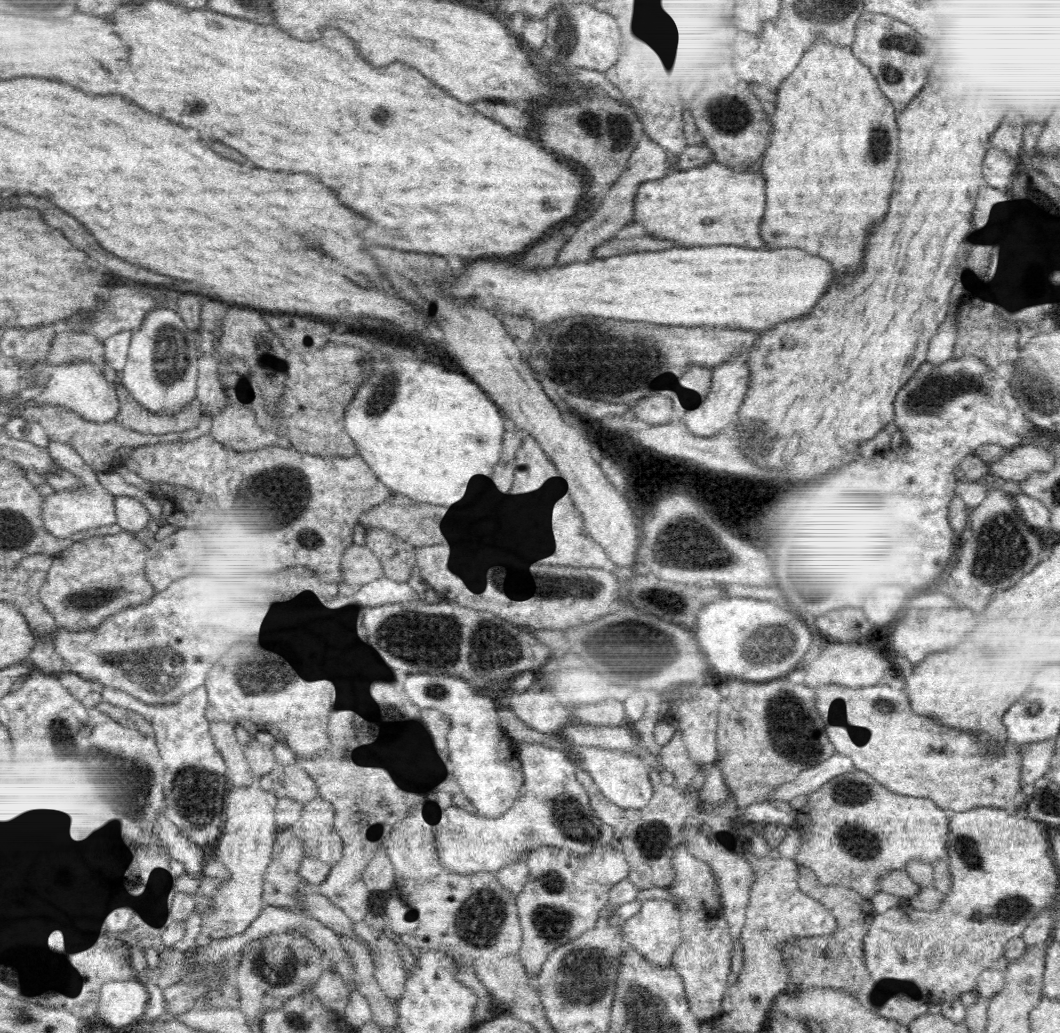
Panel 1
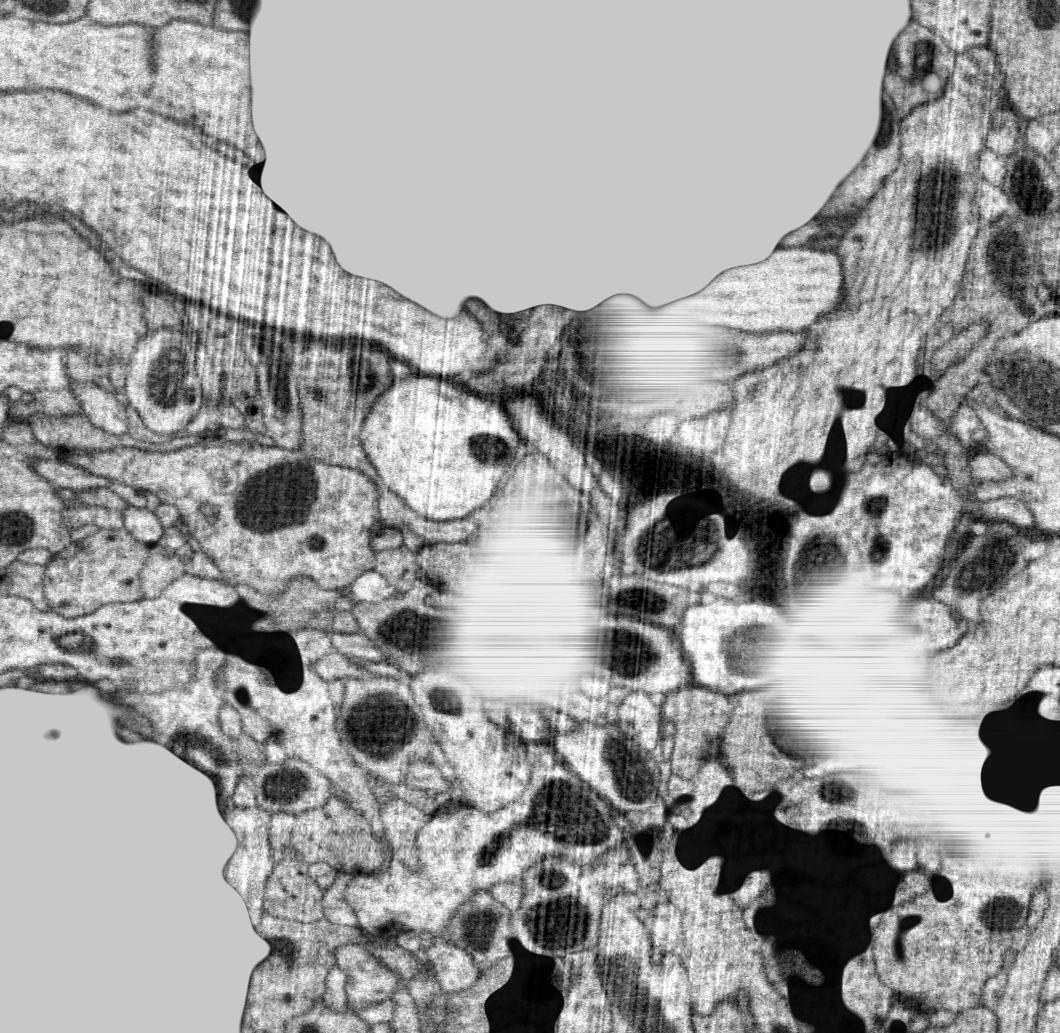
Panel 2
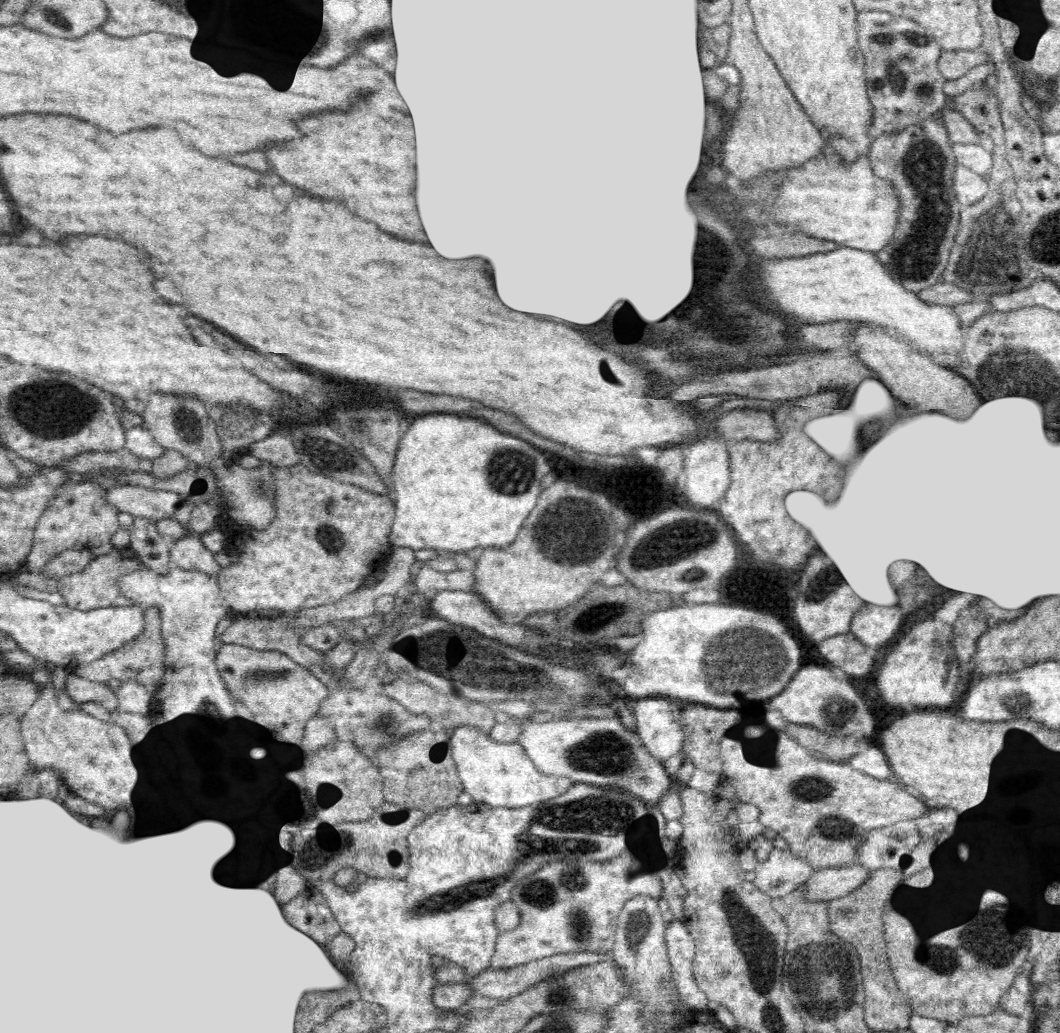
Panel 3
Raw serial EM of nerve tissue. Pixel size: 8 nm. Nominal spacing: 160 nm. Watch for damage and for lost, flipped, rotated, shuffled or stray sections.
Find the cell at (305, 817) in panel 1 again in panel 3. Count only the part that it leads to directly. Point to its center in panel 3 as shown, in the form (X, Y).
(379, 848)

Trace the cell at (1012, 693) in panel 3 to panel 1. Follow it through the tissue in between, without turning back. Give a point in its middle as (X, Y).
(1038, 715)

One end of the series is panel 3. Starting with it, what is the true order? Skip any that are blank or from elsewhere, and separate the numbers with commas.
3, 2, 1

